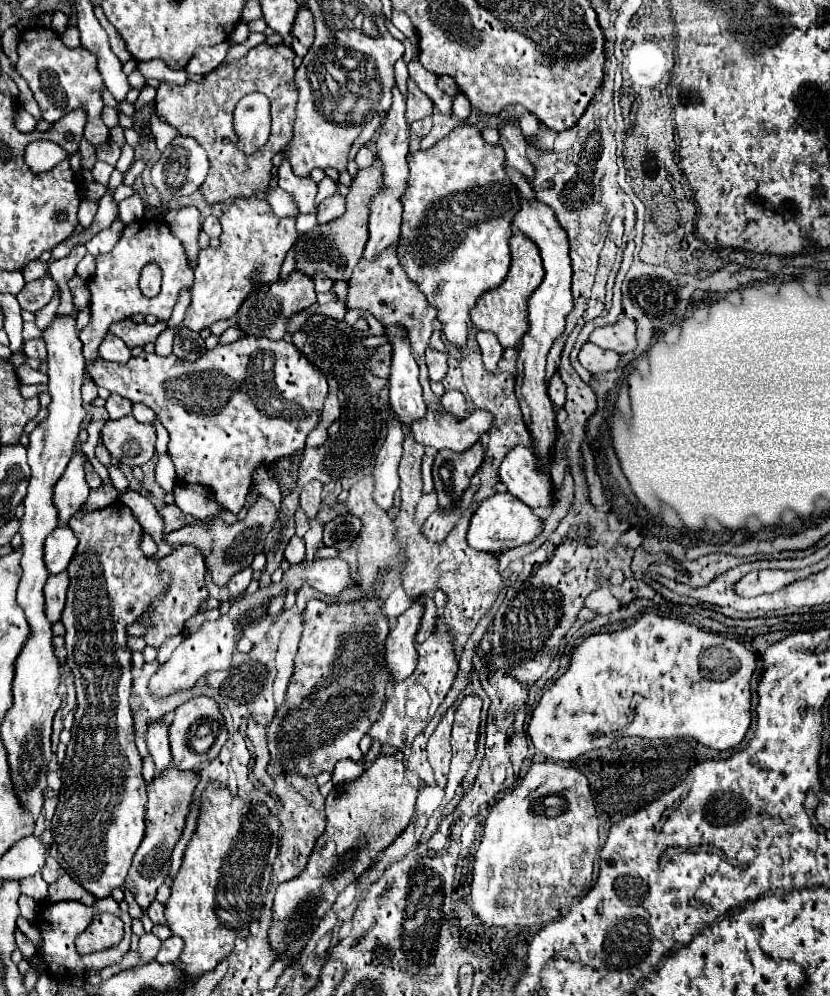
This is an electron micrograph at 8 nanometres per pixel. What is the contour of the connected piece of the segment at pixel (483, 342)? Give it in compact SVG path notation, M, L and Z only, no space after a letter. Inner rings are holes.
M477 331L477 343L481 347L481 355L483 355L483 365L487 371L495 371L497 369L497 361L503 355L503 347L499 345L497 337L489 331Z

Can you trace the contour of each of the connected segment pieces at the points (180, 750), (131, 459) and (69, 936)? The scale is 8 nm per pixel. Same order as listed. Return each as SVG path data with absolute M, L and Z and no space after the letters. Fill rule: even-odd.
M197 695L197 697L189 699L187 703L183 703L183 705L179 705L175 709L175 717L173 717L173 723L169 727L171 753L173 753L173 765L175 767L181 767L181 769L201 769L201 765L211 761L219 753L219 749L223 747L227 737L215 733L217 739L205 753L197 753L193 749L191 737L197 733L199 725L205 723L207 717L211 717L215 723L223 721L219 705L215 703L213 697Z
M133 415L123 417L119 421L109 419L101 429L101 441L111 453L111 457L115 457L121 465L143 465L155 455L155 427L149 423L139 423Z
M105 897L105 899L97 899L95 905L83 905L77 901L61 901L61 903L53 903L53 905L41 905L41 913L37 917L37 925L43 933L43 945L37 947L39 959L41 959L41 971L49 973L49 975L73 975L77 971L85 971L85 969L103 969L107 965L115 965L121 961L121 957L129 951L129 939L131 939L131 917L129 913L123 913L117 905L117 901L113 897ZM99 911L107 911L113 913L115 917L119 917L125 923L125 935L123 939L103 951L95 951L91 955L79 955L75 951L75 939L79 933L83 933L87 929L87 923L91 923L91 919L99 913Z

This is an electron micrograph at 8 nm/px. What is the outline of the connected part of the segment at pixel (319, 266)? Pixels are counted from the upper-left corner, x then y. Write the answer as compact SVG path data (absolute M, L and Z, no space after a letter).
M375 155L375 161L369 169L361 169L349 189L347 195L347 211L325 223L325 225L317 225L313 227L309 233L301 235L295 249L297 249L297 265L295 269L305 271L305 275L313 277L317 271L323 271L329 279L333 281L349 281L351 273L355 269L355 265L359 263L359 259L363 257L363 249L369 237L367 231L367 221L369 221L369 203L371 199L383 189L383 175L381 175L381 161Z

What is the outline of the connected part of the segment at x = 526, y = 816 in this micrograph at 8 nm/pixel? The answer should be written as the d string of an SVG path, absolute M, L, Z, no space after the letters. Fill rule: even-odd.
M555 761L533 763L523 781L497 801L487 815L483 839L473 859L471 909L485 927L543 927L567 915L571 903L589 889L597 849L597 813L587 777Z

